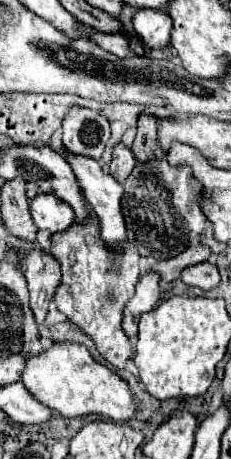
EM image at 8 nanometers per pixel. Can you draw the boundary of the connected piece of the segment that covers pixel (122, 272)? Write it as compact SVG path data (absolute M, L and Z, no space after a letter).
M90 218L86 224L72 224L68 230L50 236L50 254L60 264L62 278L54 294L54 302L74 324L78 324L96 344L98 352L116 368L124 368L124 362L134 356L130 340L122 332L122 310L134 294L138 282L138 250L126 242L118 252L106 250L106 244L98 234L98 218Z

